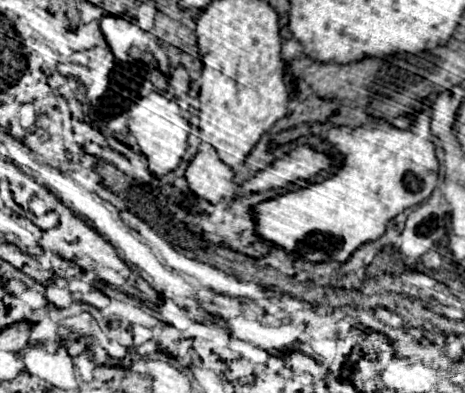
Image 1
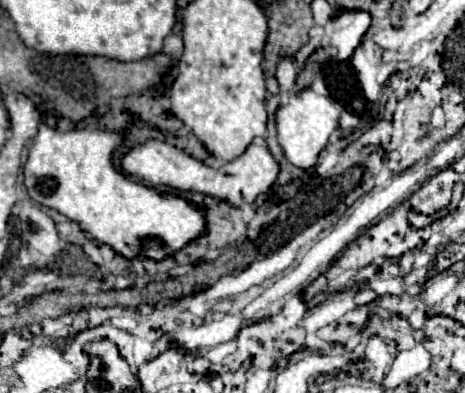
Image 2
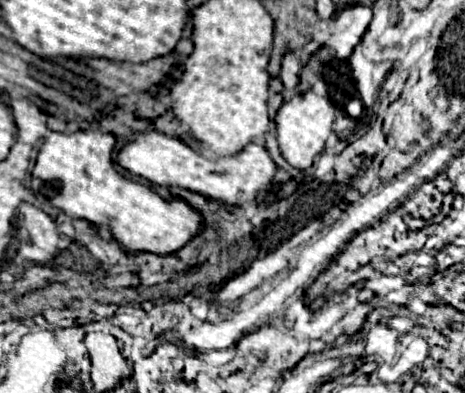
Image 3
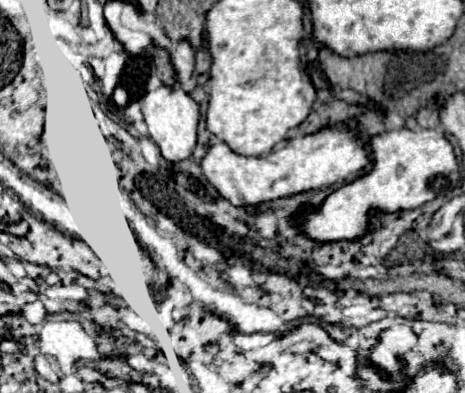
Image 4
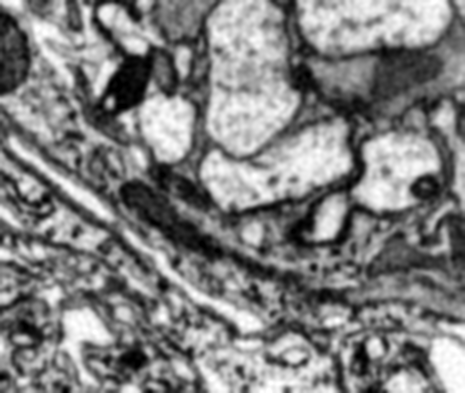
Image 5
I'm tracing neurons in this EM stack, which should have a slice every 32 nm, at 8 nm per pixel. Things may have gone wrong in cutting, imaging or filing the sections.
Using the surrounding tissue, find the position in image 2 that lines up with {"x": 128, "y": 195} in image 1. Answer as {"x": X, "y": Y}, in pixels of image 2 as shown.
{"x": 336, "y": 192}

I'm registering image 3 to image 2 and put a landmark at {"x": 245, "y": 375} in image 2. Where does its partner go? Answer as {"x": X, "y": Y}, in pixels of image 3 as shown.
{"x": 247, "y": 387}

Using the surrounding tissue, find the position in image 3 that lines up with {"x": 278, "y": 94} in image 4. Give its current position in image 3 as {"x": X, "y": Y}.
{"x": 204, "y": 95}

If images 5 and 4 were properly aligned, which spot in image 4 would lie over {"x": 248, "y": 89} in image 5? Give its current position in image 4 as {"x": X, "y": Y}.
{"x": 260, "y": 85}

